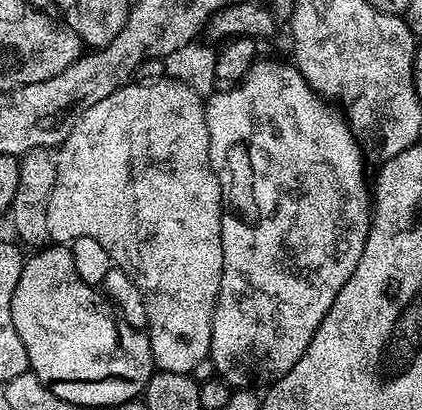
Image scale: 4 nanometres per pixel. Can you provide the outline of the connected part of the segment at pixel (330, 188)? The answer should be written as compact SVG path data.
M257 60L251 71L236 85L220 91L224 93L216 93L212 98L207 98L204 106L208 154L224 196L224 211L220 215L224 274L214 307L210 356L216 368L216 376L221 377L236 391L245 387L257 387L256 385L270 386L282 379L282 375L286 375L286 371L290 371L290 367L294 367L298 359L302 359L302 351L306 351L314 331L318 331L334 299L338 299L338 291L342 291L346 279L354 275L354 267L358 267L358 259L362 259L362 247L368 238L370 224L370 181L369 178L368 181L364 178L364 157L360 154L362 145L344 120L343 112L337 111L325 98L312 90L295 64L283 65L280 61L264 60Z

